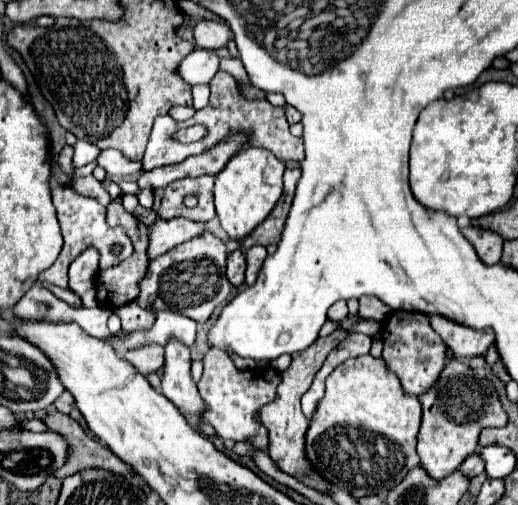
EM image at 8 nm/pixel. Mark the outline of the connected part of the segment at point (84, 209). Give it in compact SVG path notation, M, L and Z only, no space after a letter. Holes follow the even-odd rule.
M56 184L54 186L52 198L54 198L54 206L58 210L58 220L60 220L60 228L62 228L62 236L64 236L64 248L62 248L58 260L48 270L40 272L40 276L38 276L40 280L46 280L46 282L52 282L56 286L66 288L70 262L76 256L80 256L88 246L96 246L100 250L100 268L116 266L116 264L120 264L122 260L126 260L132 254L130 238L124 234L122 228L108 228L108 224L106 224L106 210L94 198L82 196L82 194L74 192L72 186L64 186L64 184ZM116 242L122 246L122 250L118 254L112 250Z

